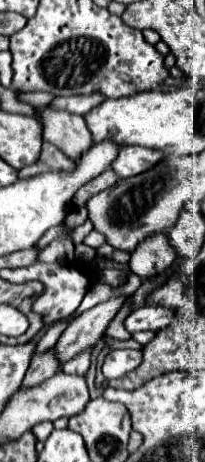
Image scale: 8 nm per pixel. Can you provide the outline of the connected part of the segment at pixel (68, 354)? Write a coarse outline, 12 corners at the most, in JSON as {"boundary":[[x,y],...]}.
{"boundary":[[126,298],[82,312],[56,342],[60,366],[102,336]]}

